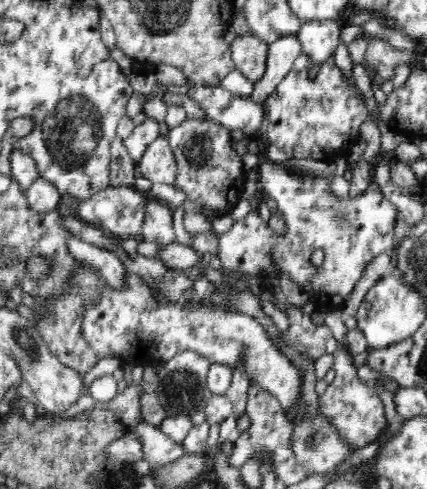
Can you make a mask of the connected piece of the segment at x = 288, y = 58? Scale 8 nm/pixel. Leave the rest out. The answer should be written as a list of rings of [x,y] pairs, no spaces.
[[[282,36],[281,39],[270,45],[264,77],[259,82],[254,83],[251,100],[254,103],[263,104],[288,75],[288,72],[292,70],[294,62],[302,54],[302,46],[297,36]]]

